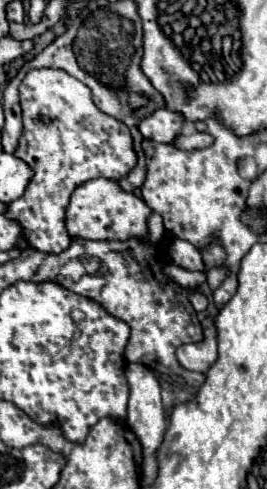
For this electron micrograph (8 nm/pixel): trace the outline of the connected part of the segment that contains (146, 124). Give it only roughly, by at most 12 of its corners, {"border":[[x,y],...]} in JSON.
{"border":[[163,108],[143,118],[139,132],[173,144],[185,120]]}

